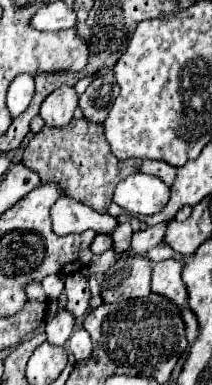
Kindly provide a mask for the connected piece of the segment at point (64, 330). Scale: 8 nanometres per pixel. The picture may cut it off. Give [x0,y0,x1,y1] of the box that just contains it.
[47,308,75,344]

